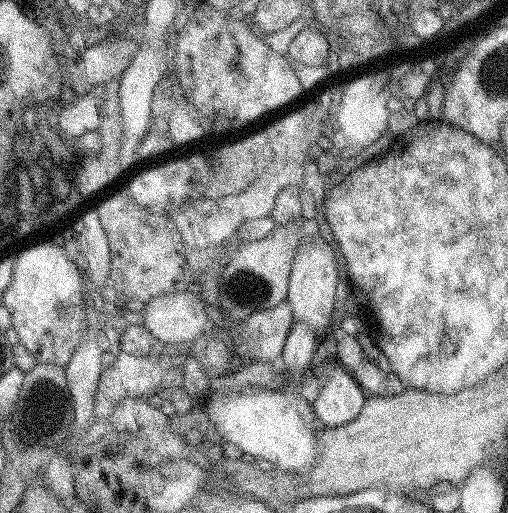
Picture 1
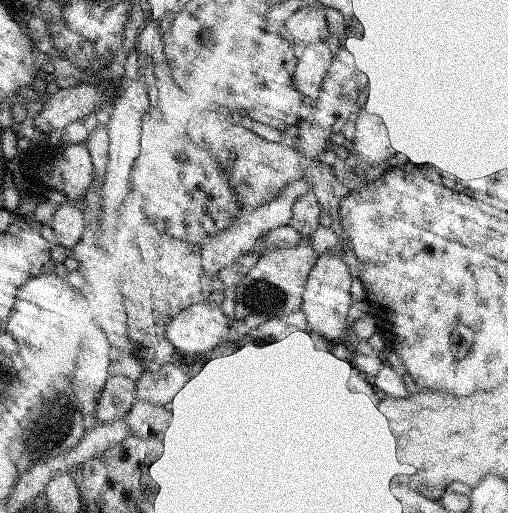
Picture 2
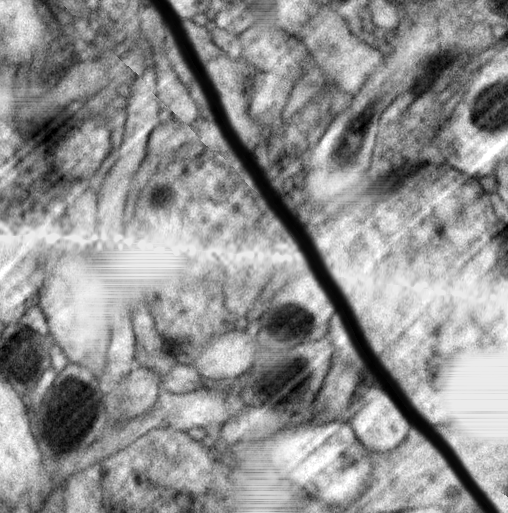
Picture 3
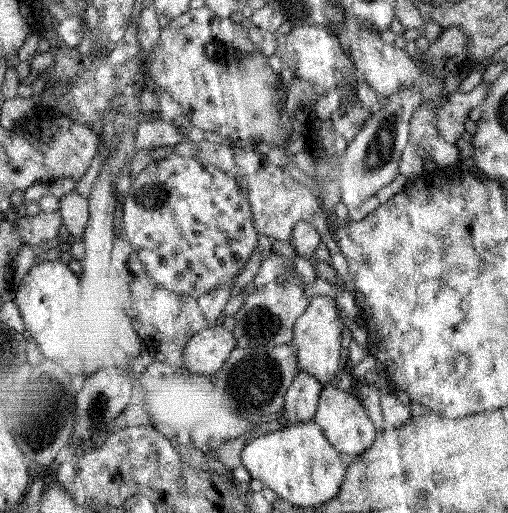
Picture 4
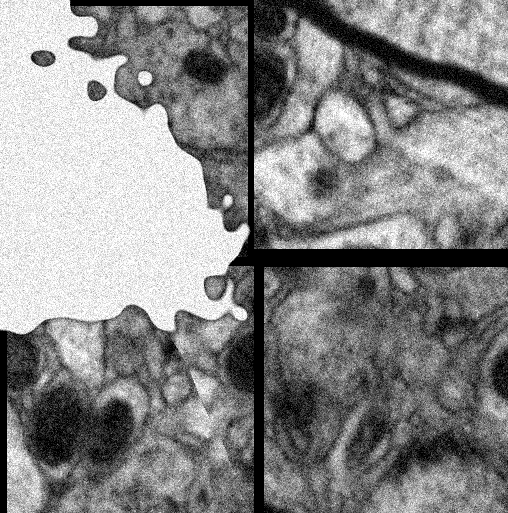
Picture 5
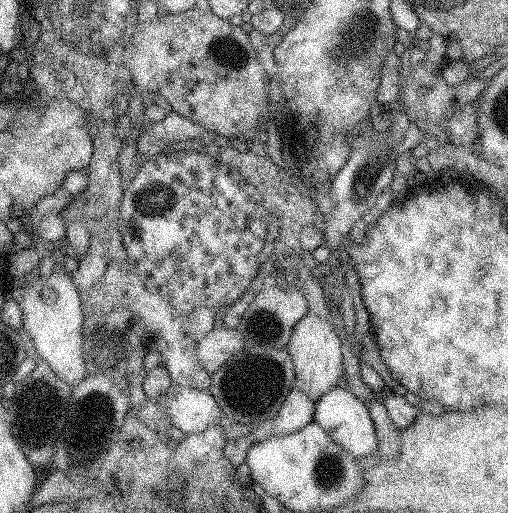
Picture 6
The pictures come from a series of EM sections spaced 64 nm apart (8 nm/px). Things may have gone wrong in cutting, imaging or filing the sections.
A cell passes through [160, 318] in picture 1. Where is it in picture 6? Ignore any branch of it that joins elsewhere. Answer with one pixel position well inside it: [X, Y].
[223, 343]

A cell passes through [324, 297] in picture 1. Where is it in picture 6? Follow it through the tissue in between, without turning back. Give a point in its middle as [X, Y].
[316, 354]

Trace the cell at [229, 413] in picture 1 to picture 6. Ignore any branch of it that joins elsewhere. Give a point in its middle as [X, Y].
[308, 473]

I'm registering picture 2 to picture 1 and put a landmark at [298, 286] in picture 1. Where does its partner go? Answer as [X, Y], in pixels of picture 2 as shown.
[313, 291]

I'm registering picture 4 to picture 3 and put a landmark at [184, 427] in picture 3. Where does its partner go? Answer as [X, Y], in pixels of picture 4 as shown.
[156, 425]

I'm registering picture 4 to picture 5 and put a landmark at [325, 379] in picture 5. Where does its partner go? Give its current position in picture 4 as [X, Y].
[330, 109]

